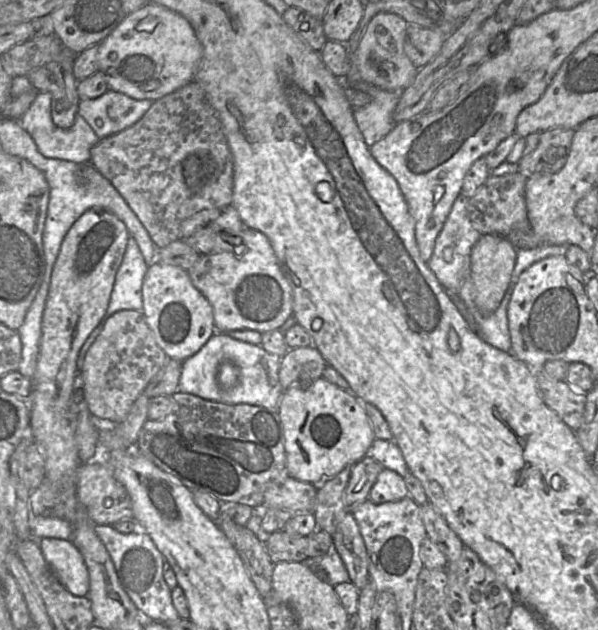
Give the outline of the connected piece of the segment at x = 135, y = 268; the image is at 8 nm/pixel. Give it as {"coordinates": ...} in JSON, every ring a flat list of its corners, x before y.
{"coordinates":[[129,236,126,250,115,276,113,289,105,315,81,347,77,359,77,374,81,371,87,351,101,333,105,322,120,310,143,309,142,285,149,265,146,263,138,243]]}

